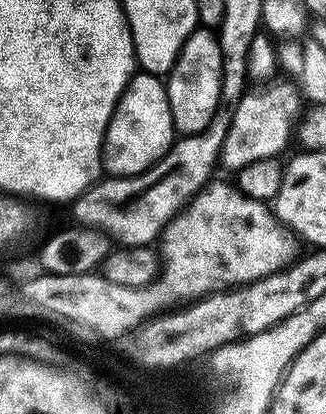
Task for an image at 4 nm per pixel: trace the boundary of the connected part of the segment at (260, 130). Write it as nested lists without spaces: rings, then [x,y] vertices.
[[[284,86],[280,91],[272,90],[269,94],[245,93],[237,106],[232,111],[232,123],[228,125],[228,131],[224,137],[224,143],[220,148],[219,161],[225,168],[238,172],[246,164],[263,158],[275,158],[281,152],[288,136],[288,110],[294,105],[296,98],[292,90]]]

